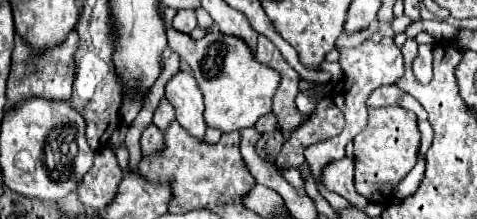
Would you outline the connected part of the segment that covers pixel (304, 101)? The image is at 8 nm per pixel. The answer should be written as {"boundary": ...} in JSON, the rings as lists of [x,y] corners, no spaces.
{"boundary":[[[299,94],[299,96],[297,96],[297,100],[295,100],[295,104],[297,104],[297,110],[299,110],[305,118],[309,118],[309,116],[311,116],[311,112],[315,110],[315,106],[317,106],[317,100],[311,100],[309,96]]]}

